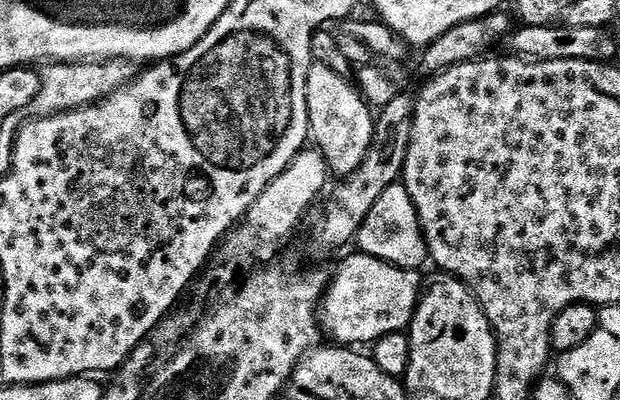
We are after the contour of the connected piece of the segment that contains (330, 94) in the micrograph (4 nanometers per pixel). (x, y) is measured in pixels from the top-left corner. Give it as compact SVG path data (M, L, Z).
M313 63L306 75L306 107L311 144L320 150L329 170L337 178L348 177L363 163L371 147L375 125L369 102L347 76L332 71L330 67Z

